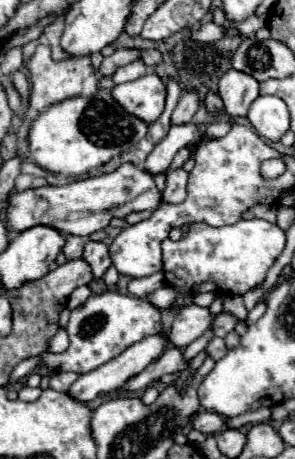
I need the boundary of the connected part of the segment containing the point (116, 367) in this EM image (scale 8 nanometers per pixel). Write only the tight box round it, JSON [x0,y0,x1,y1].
[68,336,166,402]

